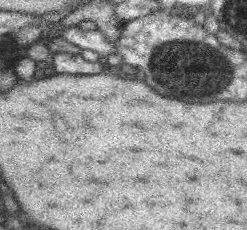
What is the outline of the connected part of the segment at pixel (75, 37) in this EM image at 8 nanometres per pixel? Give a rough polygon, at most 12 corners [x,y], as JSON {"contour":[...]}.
{"contour":[[63,29],[60,37],[102,60],[117,54],[118,42],[109,41],[100,29]]}

